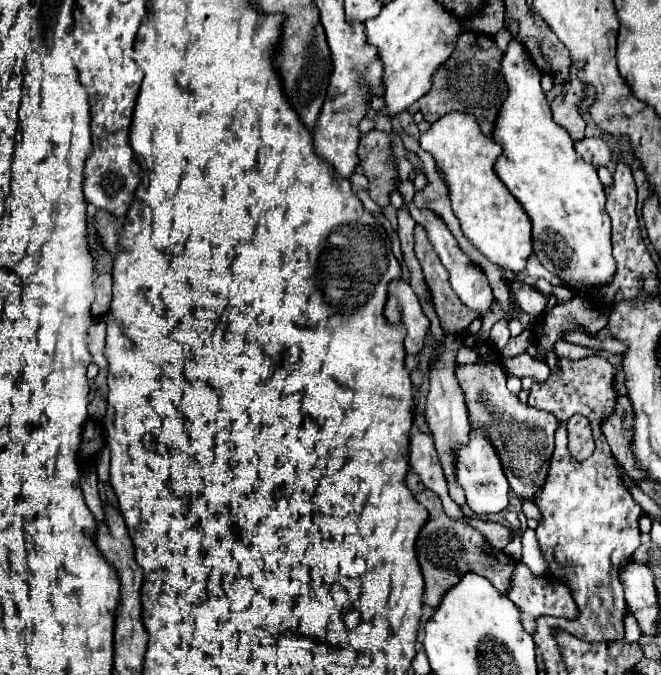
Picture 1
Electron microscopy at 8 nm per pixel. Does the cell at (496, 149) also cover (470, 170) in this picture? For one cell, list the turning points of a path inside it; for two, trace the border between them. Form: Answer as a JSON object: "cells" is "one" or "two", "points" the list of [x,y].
{"cells":"one","points":[[480,165]]}

